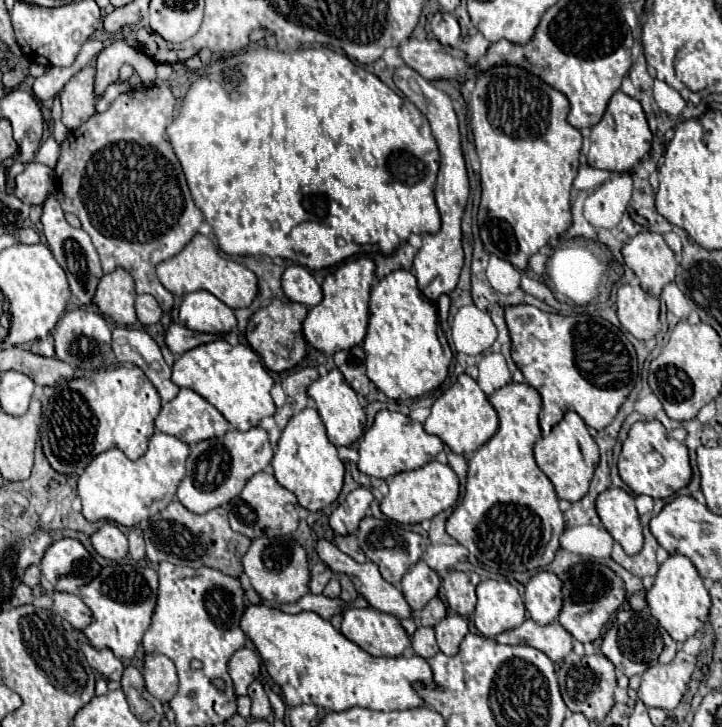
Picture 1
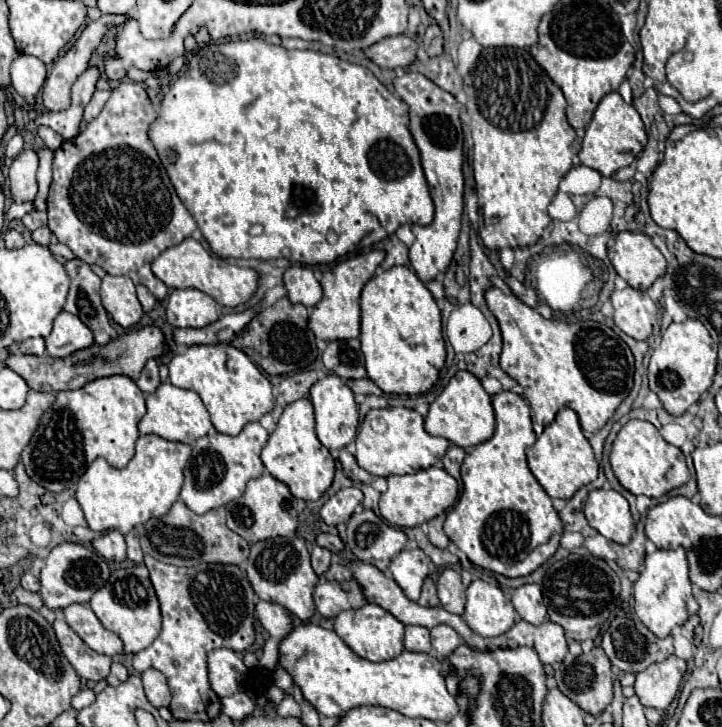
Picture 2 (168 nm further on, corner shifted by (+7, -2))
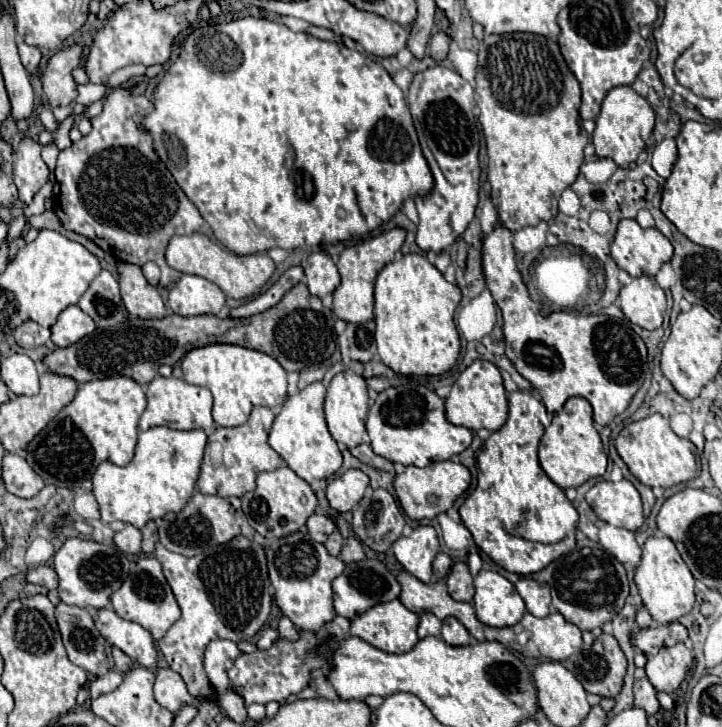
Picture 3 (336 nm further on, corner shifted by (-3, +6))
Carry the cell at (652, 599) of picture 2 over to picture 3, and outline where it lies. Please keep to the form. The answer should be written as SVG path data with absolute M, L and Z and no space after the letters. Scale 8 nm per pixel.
M668 537L646 539L646 543L642 545L642 561L634 573L634 583L640 591L644 607L648 609L652 619L662 625L680 619L682 615L690 613L690 609L694 607L694 599L696 599L694 583L696 581L692 573L688 571L686 563L682 561L682 557L678 555L674 543Z

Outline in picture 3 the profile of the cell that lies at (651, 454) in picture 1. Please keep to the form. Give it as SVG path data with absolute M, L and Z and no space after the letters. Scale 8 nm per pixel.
M660 413L626 425L616 437L616 449L630 473L646 487L672 487L694 479L698 473L694 443L678 437L668 419Z

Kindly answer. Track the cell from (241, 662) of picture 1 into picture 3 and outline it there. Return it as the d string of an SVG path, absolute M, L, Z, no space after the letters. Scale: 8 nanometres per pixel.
M214 639L208 643L204 651L204 669L211 685L218 693L229 690L227 671L230 669L230 663L234 663L234 655L238 653L240 649L236 647L236 643L228 639Z

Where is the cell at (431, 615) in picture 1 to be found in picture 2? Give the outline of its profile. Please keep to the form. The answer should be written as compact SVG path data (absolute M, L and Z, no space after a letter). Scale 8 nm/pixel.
M430 577L426 579L426 583L422 587L422 595L418 599L418 605L422 605L422 607L438 607L440 605L438 595L436 595L436 585L434 585L434 581Z

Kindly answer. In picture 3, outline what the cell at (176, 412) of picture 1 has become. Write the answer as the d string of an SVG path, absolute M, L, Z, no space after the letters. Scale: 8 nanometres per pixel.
M154 377L146 387L148 407L138 421L138 429L146 431L154 425L164 425L172 429L208 429L214 425L212 421L212 395L206 387L190 385L184 379L176 377Z

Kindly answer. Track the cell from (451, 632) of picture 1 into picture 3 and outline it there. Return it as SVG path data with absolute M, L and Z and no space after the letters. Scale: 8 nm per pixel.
M448 617L442 621L442 639L448 645L468 645L470 633L466 631L466 627L462 627L462 623L458 623L458 619Z

